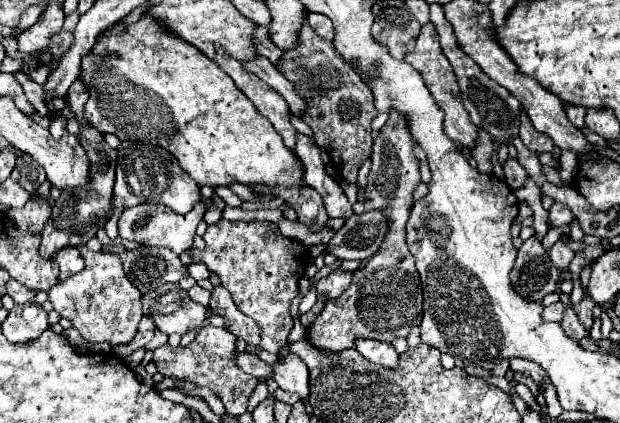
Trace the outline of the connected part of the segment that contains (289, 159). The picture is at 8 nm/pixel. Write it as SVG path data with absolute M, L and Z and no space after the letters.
M142 16L138 22L128 24L128 26L110 26L108 30L104 30L98 40L96 46L90 50L90 54L86 54L82 58L82 74L80 78L88 84L88 92L90 98L84 104L84 118L102 134L114 134L120 140L134 140L134 142L146 142L146 144L154 144L154 146L162 146L166 150L170 150L180 166L190 172L190 176L200 184L200 186L210 186L210 188L218 188L218 186L230 186L234 182L238 184L246 184L246 186L256 186L256 184L264 184L264 186L296 186L302 184L302 176L304 176L304 166L300 162L300 158L282 142L282 136L278 136L278 132L274 130L274 126L270 124L270 120L266 120L264 116L260 116L260 112L254 108L254 104L236 88L234 80L230 76L226 76L226 72L222 72L214 60L210 60L208 56L204 56L198 48L186 44L184 40L178 40L176 36L170 36L162 24L158 24L152 16Z

